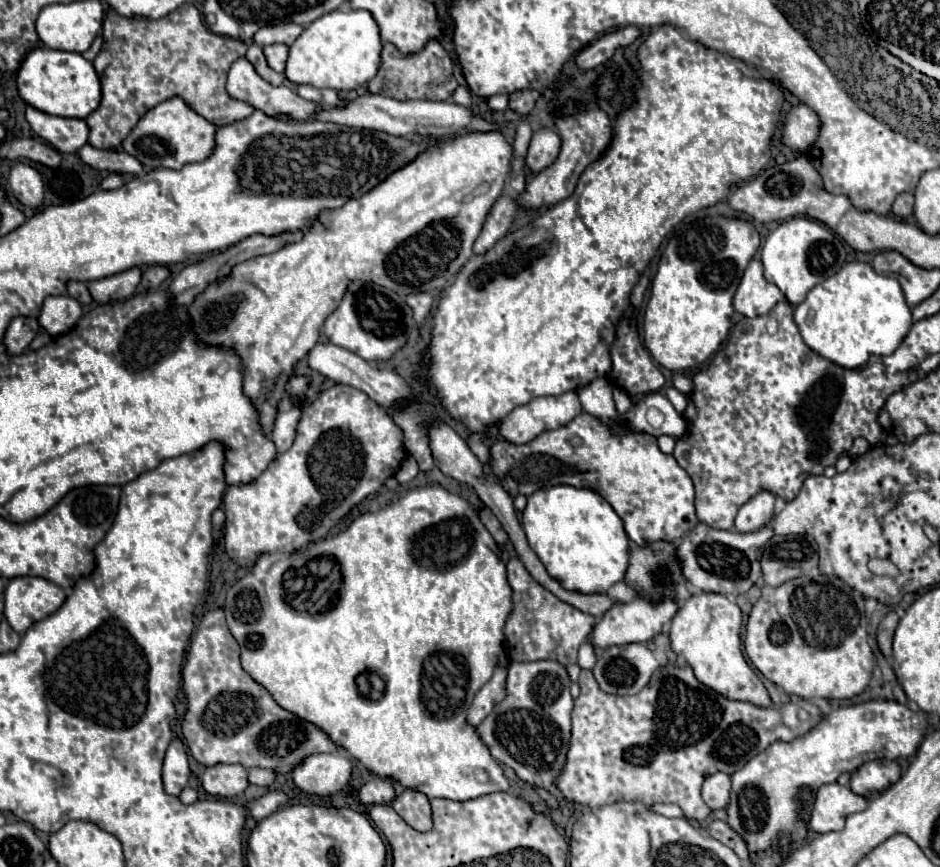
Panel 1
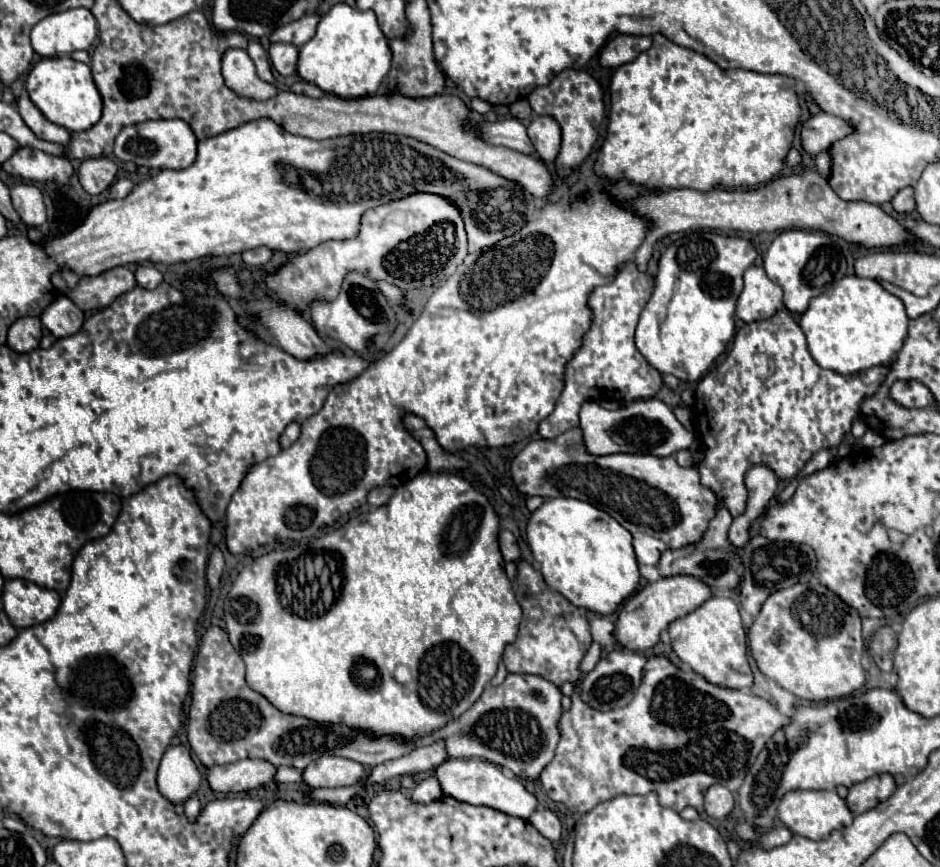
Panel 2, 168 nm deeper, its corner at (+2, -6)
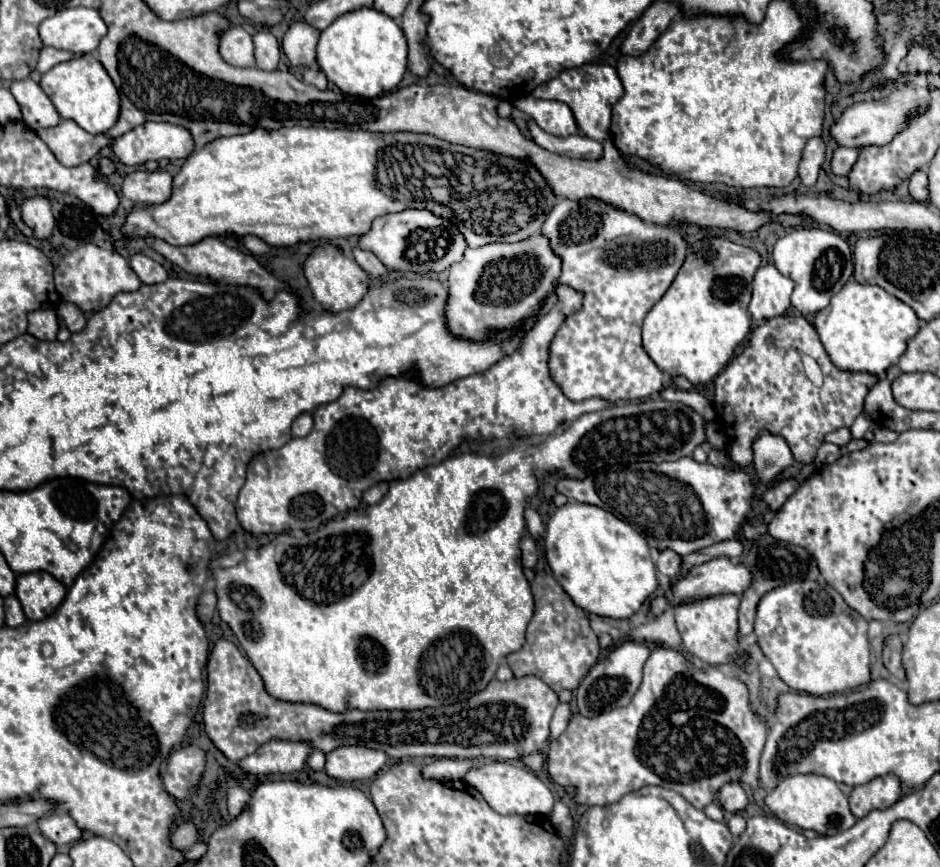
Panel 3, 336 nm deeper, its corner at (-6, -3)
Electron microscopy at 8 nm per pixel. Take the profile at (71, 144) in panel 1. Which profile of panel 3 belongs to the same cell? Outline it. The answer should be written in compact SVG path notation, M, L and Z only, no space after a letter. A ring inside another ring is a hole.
M31 78L25 80L15 80L11 84L11 94L21 106L23 112L23 122L31 130L41 130L41 128L53 128L61 124L61 116L55 110L53 102L47 98L47 94L41 90L37 82Z

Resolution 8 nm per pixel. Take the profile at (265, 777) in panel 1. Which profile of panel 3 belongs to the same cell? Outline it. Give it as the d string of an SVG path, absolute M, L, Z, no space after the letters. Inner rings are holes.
M313 750L307 756L307 768L311 768L311 770L323 770L323 766L325 766L325 754L321 754L319 750Z

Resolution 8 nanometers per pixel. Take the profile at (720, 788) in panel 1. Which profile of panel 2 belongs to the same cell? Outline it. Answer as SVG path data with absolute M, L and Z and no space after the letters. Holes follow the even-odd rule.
M711 785L705 791L705 813L715 819L727 817L735 807L733 793L723 785Z

